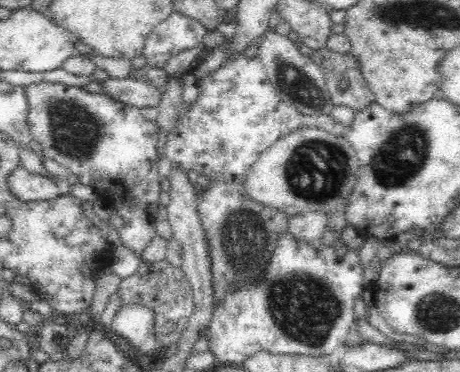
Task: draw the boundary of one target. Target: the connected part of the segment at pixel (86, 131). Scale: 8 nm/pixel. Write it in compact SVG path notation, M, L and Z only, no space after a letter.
M36 83L26 87L28 102L27 124L33 135L34 144L48 159L57 161L73 173L82 185L89 185L100 197L109 202L110 215L106 223L115 228L126 250L134 252L138 260L143 259L144 250L157 234L155 215L160 207L161 178L158 173L156 124L147 121L140 108L113 100L105 95L83 91L81 87L62 83Z

